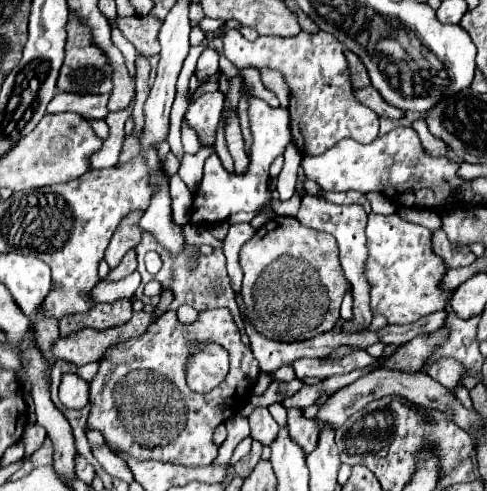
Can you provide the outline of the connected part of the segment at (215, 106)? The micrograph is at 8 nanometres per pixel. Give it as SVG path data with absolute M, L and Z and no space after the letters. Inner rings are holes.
M219 91L203 93L187 107L187 113L185 113L187 125L191 125L195 129L197 139L203 145L215 143L215 133L219 127L221 111L223 111L223 101L225 101L225 97Z

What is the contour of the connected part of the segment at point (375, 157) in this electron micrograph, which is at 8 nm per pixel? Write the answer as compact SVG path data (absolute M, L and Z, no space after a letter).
M397 127L391 133L375 139L369 145L361 145L353 139L343 139L335 147L331 147L329 151L325 151L321 155L303 155L301 167L303 167L305 177L317 181L323 187L323 191L349 191L349 189L355 189L361 193L379 191L393 203L397 201L405 207L415 207L415 209L419 209L419 207L451 207L453 205L453 187L457 183L461 183L461 179L455 175L459 165L449 159L435 159L435 157L427 155L419 143L415 129L411 129L411 127Z

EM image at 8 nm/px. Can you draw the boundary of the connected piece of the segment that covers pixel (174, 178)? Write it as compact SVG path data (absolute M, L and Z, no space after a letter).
M171 175L169 179L169 195L171 195L171 213L175 223L187 225L191 219L191 203L193 195L179 175Z

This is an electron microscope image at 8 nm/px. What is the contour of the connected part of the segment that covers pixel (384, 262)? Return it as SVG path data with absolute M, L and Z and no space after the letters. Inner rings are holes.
M369 213L367 223L367 279L371 283L371 309L379 311L393 325L413 323L423 315L445 309L451 291L441 291L439 283L445 275L443 259L431 249L431 231L403 221L399 215Z

